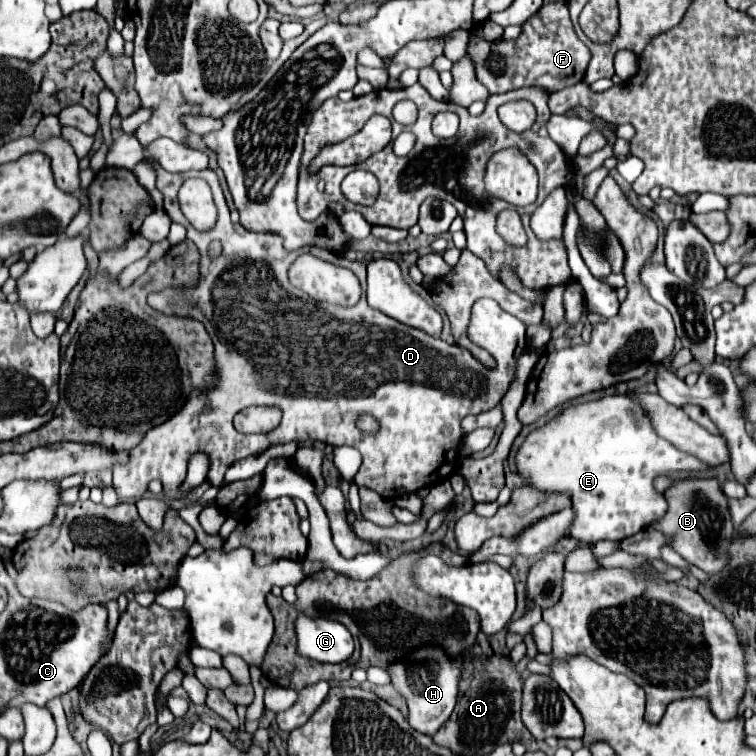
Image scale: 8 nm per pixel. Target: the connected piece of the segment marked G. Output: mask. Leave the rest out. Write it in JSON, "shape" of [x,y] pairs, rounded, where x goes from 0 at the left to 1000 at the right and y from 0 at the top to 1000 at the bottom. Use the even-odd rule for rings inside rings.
{"shape":[[[405,812],[392,815],[392,862],[426,878],[455,876],[468,862],[466,839],[447,820],[413,817]]]}

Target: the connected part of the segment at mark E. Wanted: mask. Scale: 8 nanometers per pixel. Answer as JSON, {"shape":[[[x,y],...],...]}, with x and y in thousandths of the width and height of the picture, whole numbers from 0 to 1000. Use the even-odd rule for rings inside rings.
{"shape":[[[825,521],[804,524],[762,537],[746,540],[720,563],[704,569],[683,598],[683,619],[696,643],[712,651],[749,651],[754,653],[759,688],[751,698],[754,712],[772,720],[788,720],[794,714],[823,714],[839,709],[849,698],[860,696],[865,688],[876,685],[881,677],[881,661],[865,648],[865,632],[870,627],[886,627],[889,622],[931,622],[934,614],[918,603],[894,595],[886,585],[876,582],[860,563],[857,550]]]}

